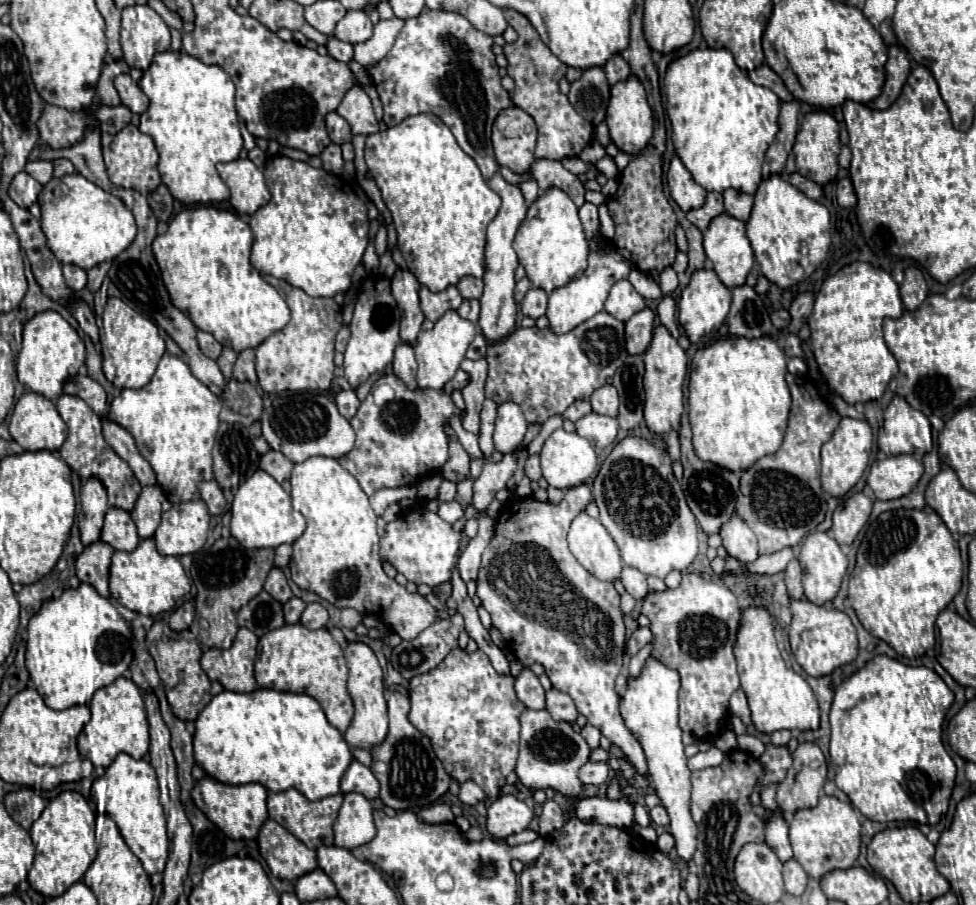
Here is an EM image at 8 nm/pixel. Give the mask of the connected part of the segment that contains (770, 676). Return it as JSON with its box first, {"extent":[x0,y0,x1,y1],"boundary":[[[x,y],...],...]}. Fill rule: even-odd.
{"extent":[734,607,820,735],"boundary":[[[764,607],[746,609],[738,629],[734,655],[738,663],[740,687],[748,697],[752,723],[756,731],[772,735],[774,731],[816,731],[820,727],[820,709],[816,697],[804,677],[786,667],[774,639],[774,619]]]}

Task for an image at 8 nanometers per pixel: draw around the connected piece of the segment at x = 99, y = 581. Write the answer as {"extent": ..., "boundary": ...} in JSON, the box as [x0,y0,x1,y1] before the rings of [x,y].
{"extent":[76,541,114,597],"boundary":[[[102,541],[88,545],[76,559],[76,577],[82,583],[92,585],[102,597],[110,597],[108,591],[108,571],[114,549]]]}

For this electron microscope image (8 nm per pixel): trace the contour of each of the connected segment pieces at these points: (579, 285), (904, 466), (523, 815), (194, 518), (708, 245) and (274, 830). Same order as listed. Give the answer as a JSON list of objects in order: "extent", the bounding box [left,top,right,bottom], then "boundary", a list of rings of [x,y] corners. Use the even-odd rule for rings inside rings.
[{"extent":[546,251,632,335],"boundary":[[[590,251],[588,255],[588,269],[584,271],[582,277],[570,281],[566,287],[558,287],[550,293],[548,297],[548,311],[546,311],[546,317],[550,321],[550,329],[552,333],[556,335],[562,335],[562,333],[568,333],[572,331],[574,327],[578,327],[580,323],[588,321],[590,317],[594,317],[596,313],[600,313],[604,309],[604,301],[608,297],[608,291],[610,287],[624,279],[632,269],[632,263],[628,259],[624,259],[622,255],[610,251],[610,253],[596,253],[596,251]]]},{"extent":[868,455,924,501],"boundary":[[[912,455],[886,457],[874,461],[868,471],[868,485],[874,491],[876,499],[892,501],[908,495],[920,481],[924,467]]]},{"extent":[486,795,534,839],"boundary":[[[500,795],[488,807],[486,829],[494,839],[506,839],[514,833],[528,829],[532,817],[534,817],[534,813],[524,801],[512,797],[512,795]]]},{"extent":[154,501,210,555],"boundary":[[[186,501],[162,513],[162,523],[154,533],[160,555],[188,555],[204,547],[210,529],[210,515],[206,503]]]},{"extent":[704,215,754,289],"boundary":[[[720,215],[718,219],[714,219],[714,223],[710,223],[708,231],[704,233],[704,249],[706,249],[706,257],[710,259],[716,275],[728,289],[734,289],[746,283],[746,277],[750,269],[754,267],[754,251],[752,251],[752,245],[748,241],[746,227],[742,221],[730,215]]]},{"extent":[258,819,318,881],"boundary":[[[272,819],[262,825],[258,833],[258,845],[272,875],[278,879],[296,881],[318,867],[316,851],[308,849],[300,839],[290,835],[280,823],[274,823]]]}]

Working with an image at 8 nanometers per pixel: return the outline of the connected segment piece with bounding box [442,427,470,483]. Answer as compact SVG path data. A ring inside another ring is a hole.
M446 427L446 433L450 435L450 463L446 463L446 467L442 467L442 475L444 475L444 479L458 483L468 477L470 459L466 455L466 451L462 449L456 433L450 427Z

